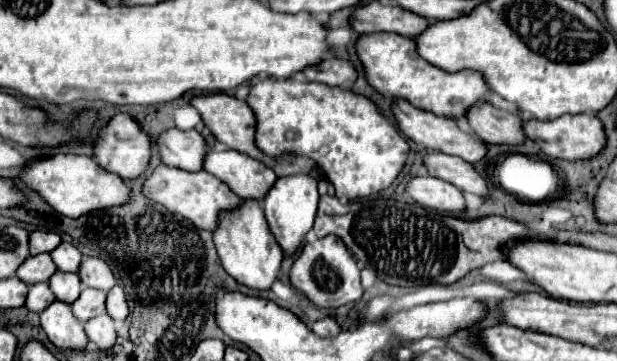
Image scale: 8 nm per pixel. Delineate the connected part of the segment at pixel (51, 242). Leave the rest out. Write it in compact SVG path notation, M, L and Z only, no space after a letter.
M36 230L30 234L30 254L36 256L42 252L52 252L60 242L62 242L62 238L58 234Z

